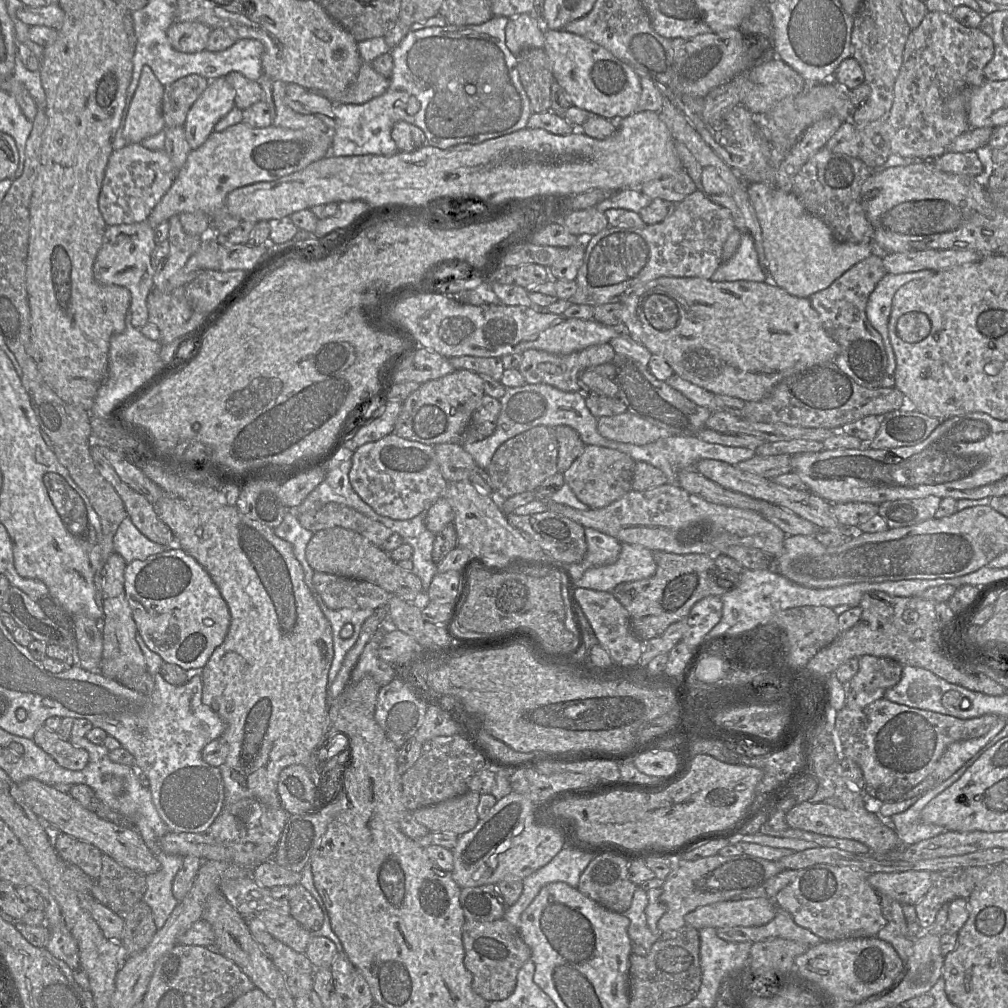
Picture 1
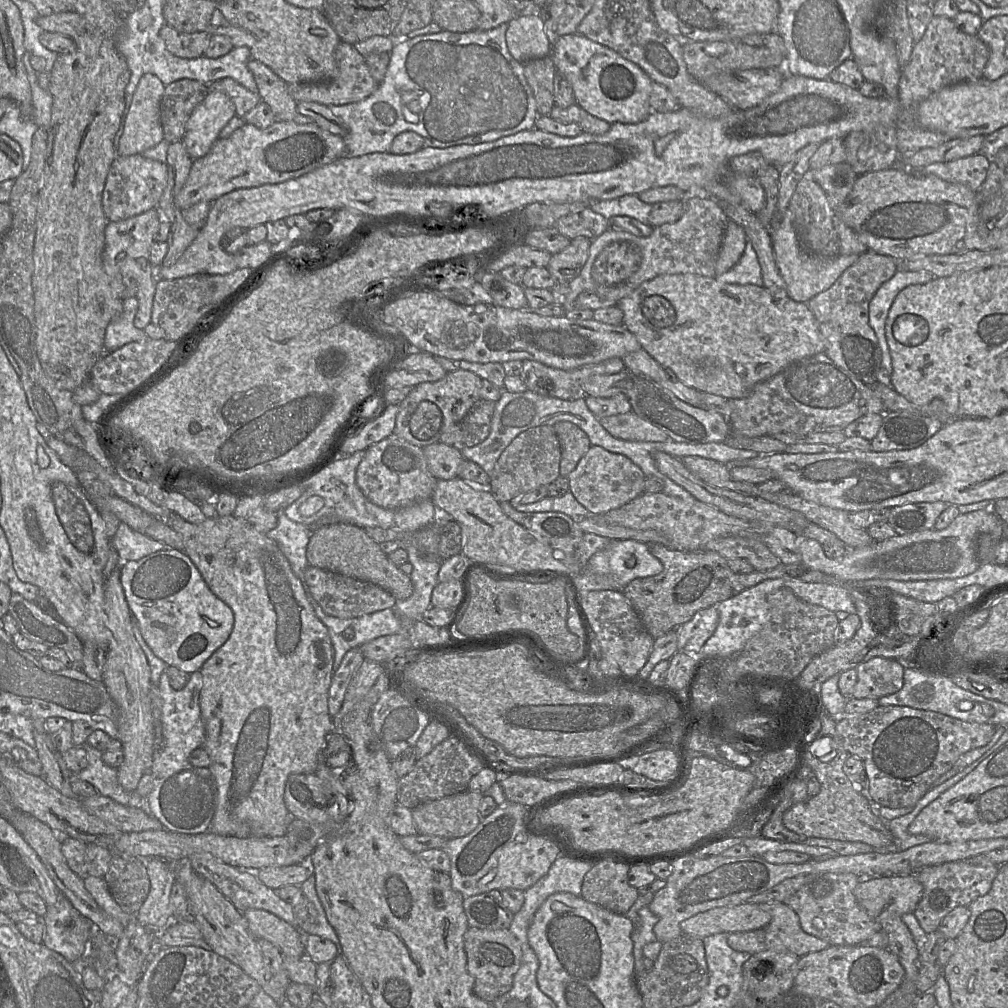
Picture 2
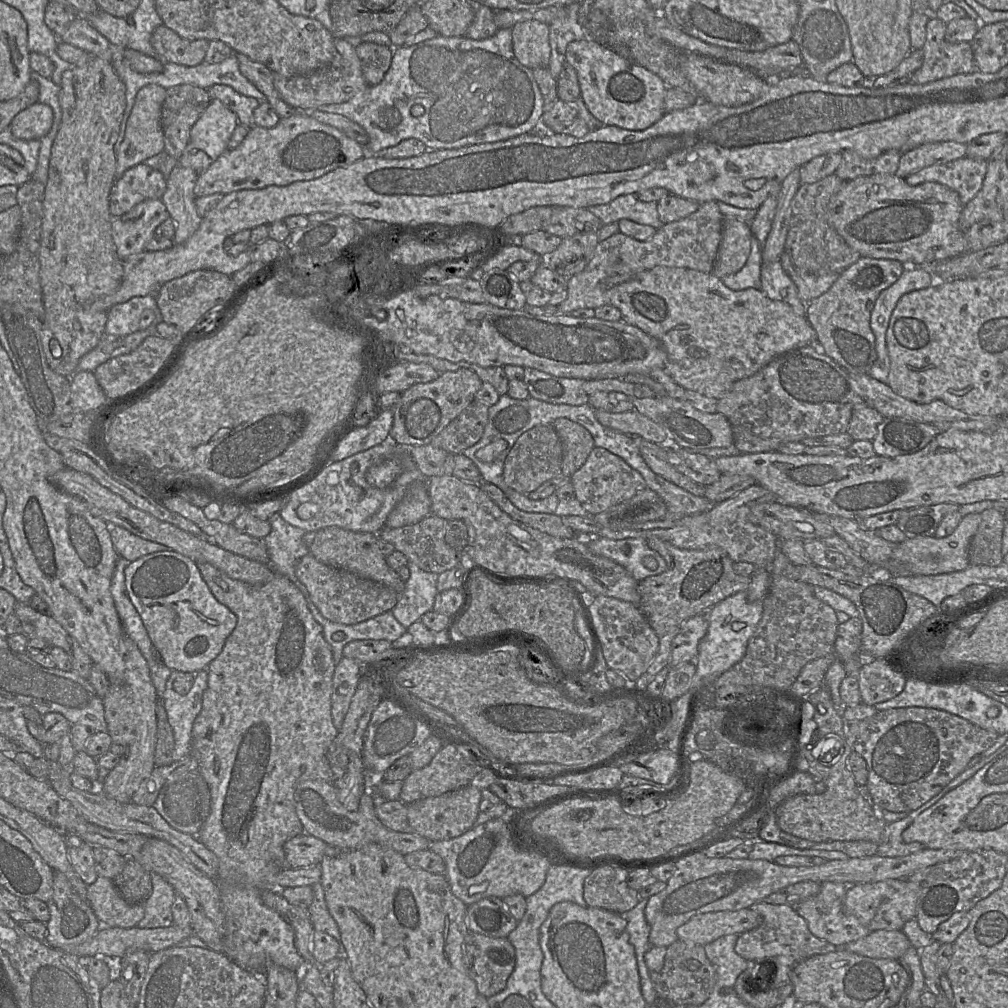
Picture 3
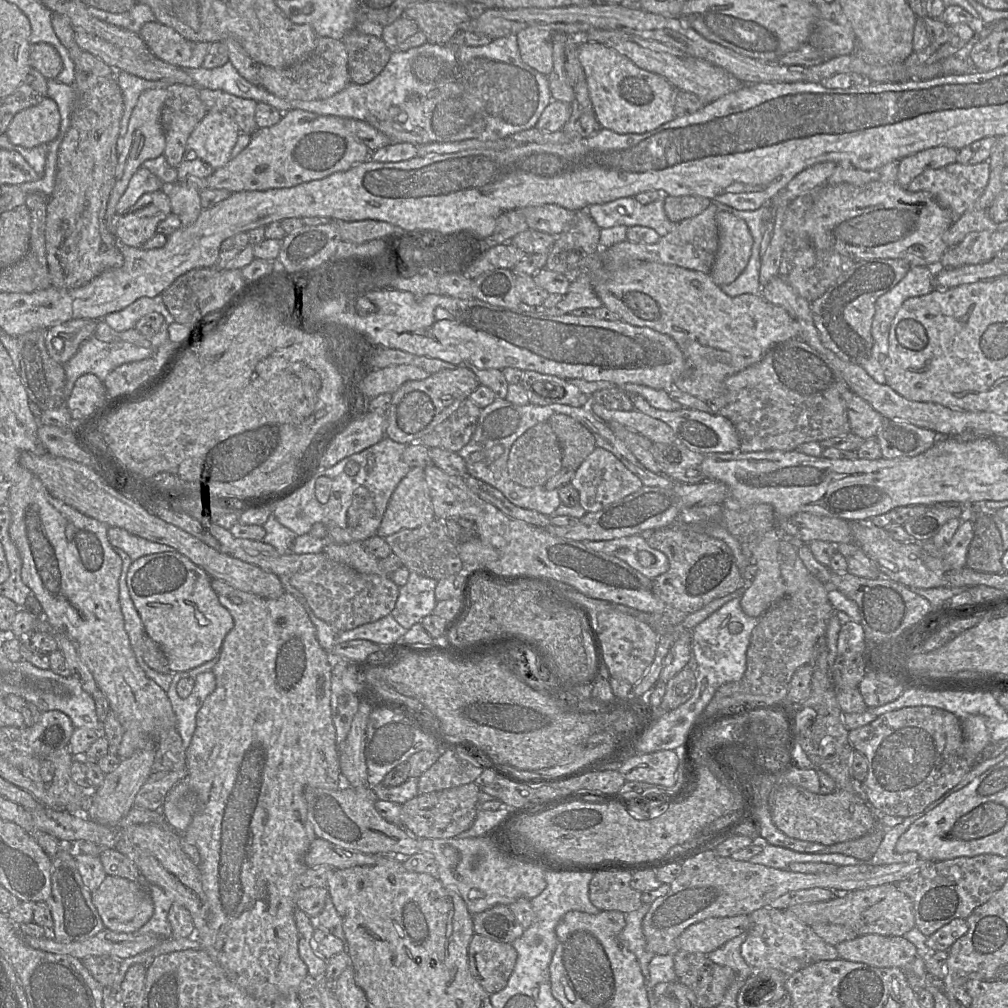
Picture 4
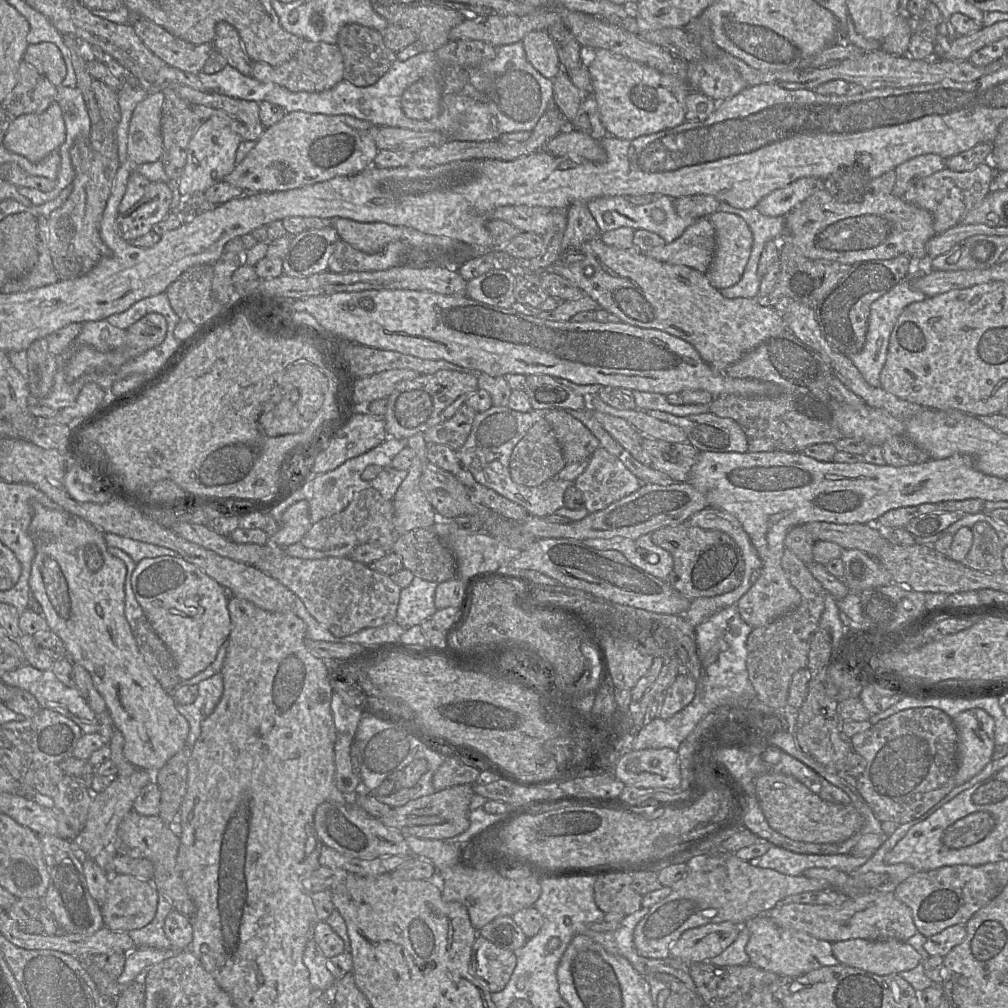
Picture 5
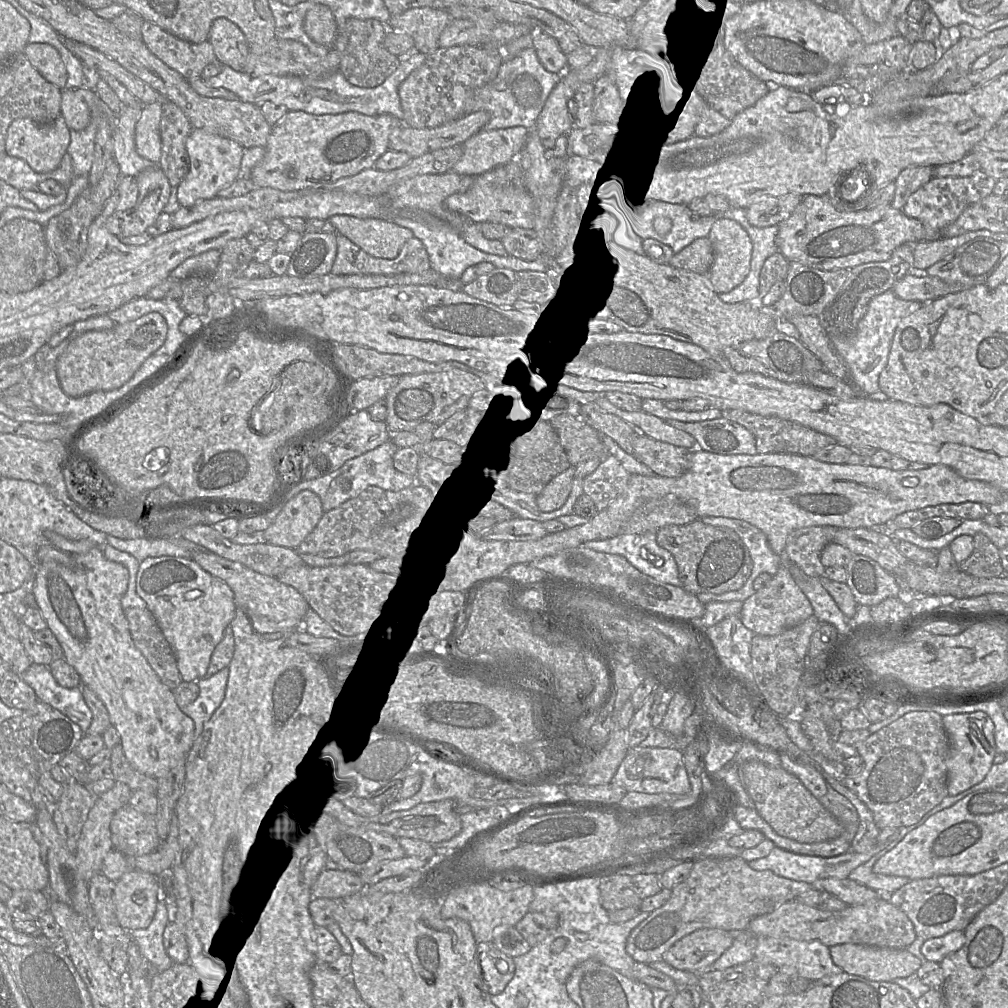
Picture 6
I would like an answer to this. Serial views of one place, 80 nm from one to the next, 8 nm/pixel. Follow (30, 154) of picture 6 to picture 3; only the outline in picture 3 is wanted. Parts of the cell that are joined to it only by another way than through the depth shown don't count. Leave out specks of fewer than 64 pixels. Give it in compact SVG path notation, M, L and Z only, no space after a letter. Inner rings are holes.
M38 101L15 115L9 128L16 138L22 140L41 139L50 131L53 118L52 108Z

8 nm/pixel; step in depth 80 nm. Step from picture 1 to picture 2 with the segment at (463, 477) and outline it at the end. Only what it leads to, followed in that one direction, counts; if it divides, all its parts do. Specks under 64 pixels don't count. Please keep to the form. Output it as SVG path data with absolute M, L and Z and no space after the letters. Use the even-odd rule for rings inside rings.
M438 442L424 447L423 452L426 457L431 474L437 480L451 480L458 477L459 467L465 460L461 453L461 450L458 450L444 443Z

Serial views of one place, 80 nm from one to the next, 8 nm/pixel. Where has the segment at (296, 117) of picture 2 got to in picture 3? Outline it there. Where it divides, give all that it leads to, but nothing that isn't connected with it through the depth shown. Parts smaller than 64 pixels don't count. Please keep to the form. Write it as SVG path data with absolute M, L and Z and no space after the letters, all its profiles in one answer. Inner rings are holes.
M236 53L236 55L241 74L265 95L267 102L280 116L280 118L289 117L297 111L280 97L274 86L273 71L264 64L253 61L241 53Z

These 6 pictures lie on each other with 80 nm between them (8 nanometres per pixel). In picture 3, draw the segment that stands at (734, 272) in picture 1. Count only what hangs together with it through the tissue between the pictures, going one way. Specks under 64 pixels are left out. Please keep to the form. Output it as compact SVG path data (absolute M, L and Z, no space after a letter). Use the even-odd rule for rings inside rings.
M753 237L750 255L744 267L735 274L720 278L731 290L739 291L747 288L761 289L762 248Z

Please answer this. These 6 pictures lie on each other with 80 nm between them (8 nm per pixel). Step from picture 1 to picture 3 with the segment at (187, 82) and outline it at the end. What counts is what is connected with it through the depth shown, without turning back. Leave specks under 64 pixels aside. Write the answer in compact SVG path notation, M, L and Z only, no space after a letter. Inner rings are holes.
M181 84L166 89L161 108L163 151L177 160L180 158L192 126L210 101L207 90L194 85Z

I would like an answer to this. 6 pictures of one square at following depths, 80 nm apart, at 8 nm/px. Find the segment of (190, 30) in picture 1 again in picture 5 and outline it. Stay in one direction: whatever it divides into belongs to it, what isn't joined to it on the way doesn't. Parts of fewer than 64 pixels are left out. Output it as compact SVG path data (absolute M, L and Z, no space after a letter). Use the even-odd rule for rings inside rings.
M139 18L132 22L133 30L144 45L167 65L197 75L212 52L212 43L199 45L180 39L161 26Z

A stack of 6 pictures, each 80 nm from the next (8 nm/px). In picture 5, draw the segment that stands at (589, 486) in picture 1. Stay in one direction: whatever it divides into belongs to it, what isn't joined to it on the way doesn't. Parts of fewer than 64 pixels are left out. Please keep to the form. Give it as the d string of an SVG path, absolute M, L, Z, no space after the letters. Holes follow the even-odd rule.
M599 447L574 485L584 496L585 508L594 513L634 493L642 483L620 459Z

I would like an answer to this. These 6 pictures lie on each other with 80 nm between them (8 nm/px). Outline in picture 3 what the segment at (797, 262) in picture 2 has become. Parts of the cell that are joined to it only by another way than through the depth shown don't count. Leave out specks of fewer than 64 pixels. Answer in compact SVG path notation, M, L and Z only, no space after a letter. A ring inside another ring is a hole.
M786 252L781 255L780 261L783 269L796 285L800 299L805 303L827 292L840 275L838 273L815 275L801 272L793 266Z

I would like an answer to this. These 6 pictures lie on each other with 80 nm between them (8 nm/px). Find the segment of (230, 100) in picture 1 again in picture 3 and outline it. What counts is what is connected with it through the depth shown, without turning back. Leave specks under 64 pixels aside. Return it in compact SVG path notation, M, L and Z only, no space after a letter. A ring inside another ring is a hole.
M211 99L192 126L178 164L193 169L197 175L202 173L228 149L237 125L237 116L221 101Z

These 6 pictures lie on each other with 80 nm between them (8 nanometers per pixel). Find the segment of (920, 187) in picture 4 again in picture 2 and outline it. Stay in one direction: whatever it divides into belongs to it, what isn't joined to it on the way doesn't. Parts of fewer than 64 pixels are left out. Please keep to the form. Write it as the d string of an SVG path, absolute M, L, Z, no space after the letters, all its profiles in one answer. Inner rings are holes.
M979 152L948 162L934 162L920 170L912 171L935 175L951 183L966 185L978 192L987 177L989 167L990 160Z

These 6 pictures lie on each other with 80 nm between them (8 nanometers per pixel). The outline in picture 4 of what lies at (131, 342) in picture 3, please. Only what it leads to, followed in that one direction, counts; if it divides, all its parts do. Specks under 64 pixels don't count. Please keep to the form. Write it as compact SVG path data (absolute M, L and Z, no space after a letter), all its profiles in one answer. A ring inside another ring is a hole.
M103 319L99 320L93 335L82 342L75 355L63 365L66 377L65 398L67 399L76 380L83 374L95 374L100 380L104 381L116 367L152 356L150 340L151 338L145 337L135 327L125 331L116 331Z

